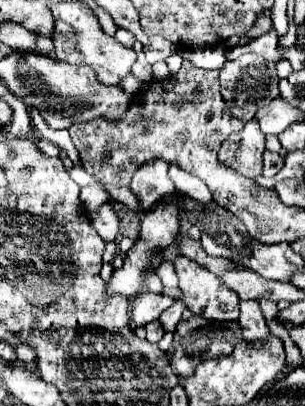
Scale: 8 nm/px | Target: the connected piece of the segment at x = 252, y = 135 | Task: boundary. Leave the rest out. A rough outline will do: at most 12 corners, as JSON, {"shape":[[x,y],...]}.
{"shape":[[250,120],[230,134],[218,152],[220,160],[258,166],[264,154],[264,134]]}

